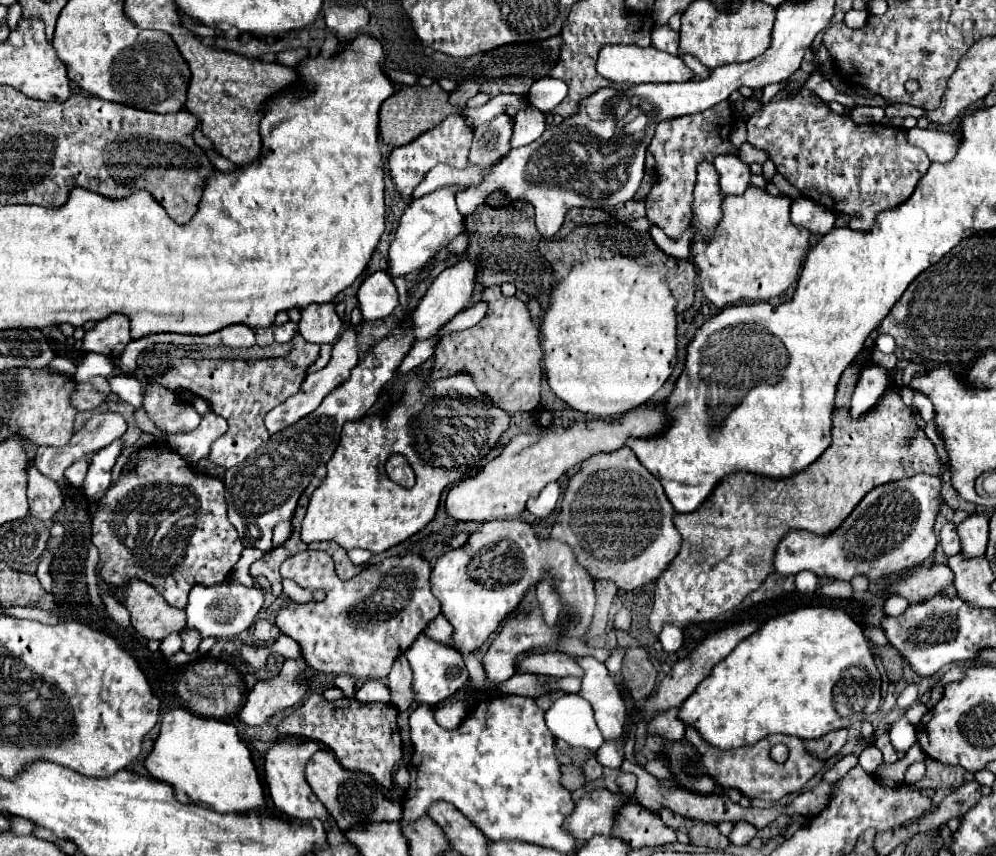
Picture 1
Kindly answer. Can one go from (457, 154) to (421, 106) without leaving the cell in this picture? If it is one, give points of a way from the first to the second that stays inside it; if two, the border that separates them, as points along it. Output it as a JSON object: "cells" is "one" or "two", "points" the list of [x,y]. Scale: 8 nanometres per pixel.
{"cells":"two","points":[[390,149],[408,145],[419,135],[441,123],[445,117],[452,114],[460,114]]}

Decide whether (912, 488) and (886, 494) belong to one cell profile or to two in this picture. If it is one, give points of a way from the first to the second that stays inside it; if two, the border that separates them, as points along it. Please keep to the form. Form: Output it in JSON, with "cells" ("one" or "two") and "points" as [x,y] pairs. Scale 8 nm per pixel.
{"cells":"one","points":[[898,485]]}

